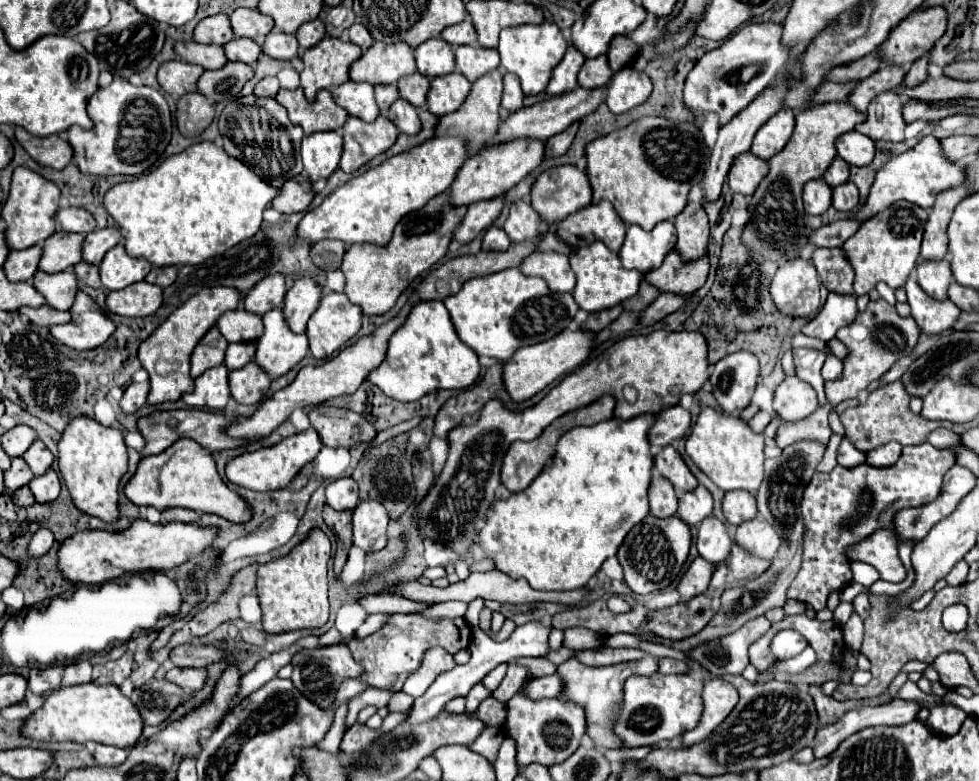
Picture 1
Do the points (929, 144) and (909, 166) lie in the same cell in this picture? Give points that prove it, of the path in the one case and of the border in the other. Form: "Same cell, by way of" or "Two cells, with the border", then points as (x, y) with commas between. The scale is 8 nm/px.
Same cell, by way of (916, 158)

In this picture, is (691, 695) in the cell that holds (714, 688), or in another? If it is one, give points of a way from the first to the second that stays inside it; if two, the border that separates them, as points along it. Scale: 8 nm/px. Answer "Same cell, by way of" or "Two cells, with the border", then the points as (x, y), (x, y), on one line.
Two cells, with the border (683, 735), (687, 731), (692, 731), (701, 720), (701, 715), (703, 714), (702, 690), (704, 680)

